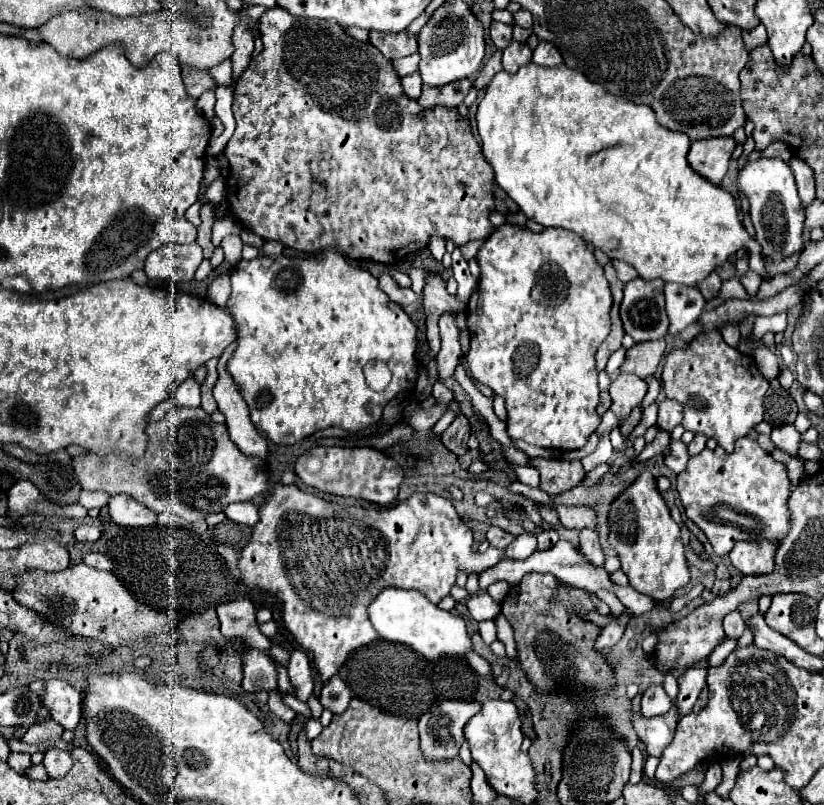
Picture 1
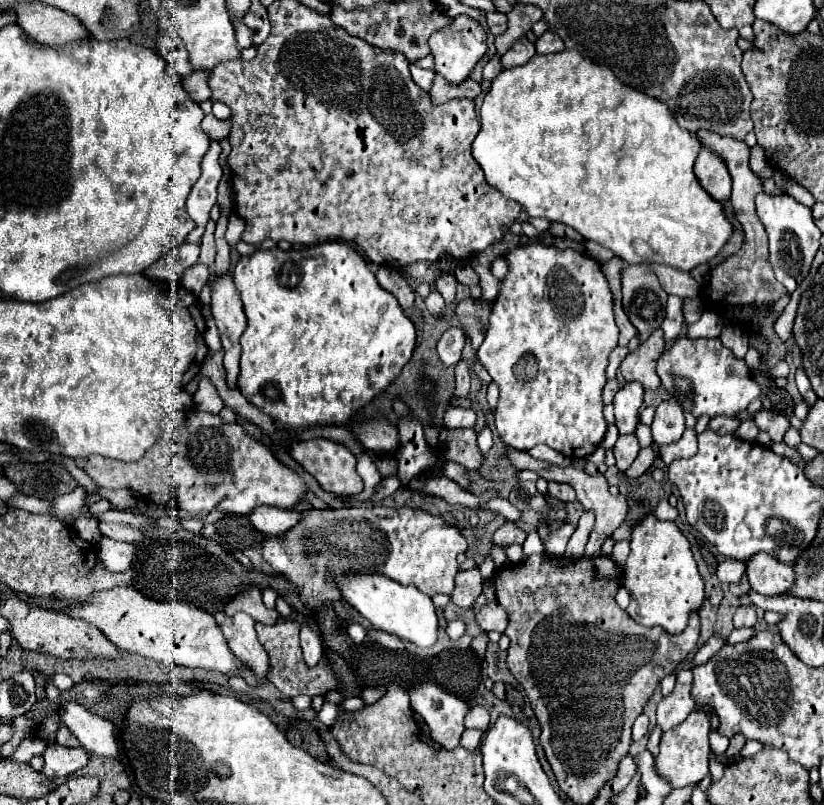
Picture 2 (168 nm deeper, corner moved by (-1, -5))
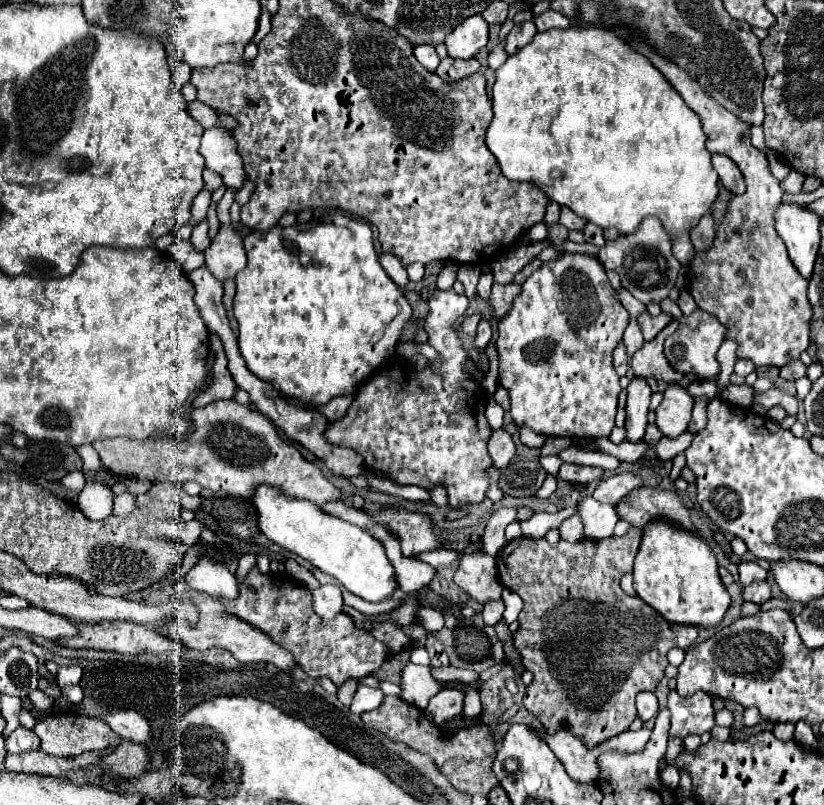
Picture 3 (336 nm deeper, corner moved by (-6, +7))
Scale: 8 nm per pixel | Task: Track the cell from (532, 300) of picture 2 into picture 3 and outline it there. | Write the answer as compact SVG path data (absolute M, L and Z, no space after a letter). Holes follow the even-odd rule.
M563 253L553 261L543 263L535 273L529 275L529 279L523 283L521 293L513 299L511 311L499 321L497 331L499 337L495 341L497 345L497 353L499 353L499 385L503 385L509 391L509 399L511 399L511 419L517 427L527 427L535 433L547 435L547 437L567 437L567 439L599 439L599 437L609 437L613 427L615 427L615 409L617 409L617 395L621 393L619 387L619 377L615 375L615 369L611 365L611 353L613 349L619 345L619 341L623 339L623 333L629 325L629 313L627 309L621 305L615 289L611 287L603 265L597 261L597 257L589 257L589 255L581 255L581 253Z

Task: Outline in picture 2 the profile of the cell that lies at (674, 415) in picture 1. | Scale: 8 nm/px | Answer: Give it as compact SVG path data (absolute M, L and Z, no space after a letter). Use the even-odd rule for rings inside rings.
M676 399L662 401L656 407L654 423L652 423L652 439L656 445L670 445L678 441L684 433L684 411Z

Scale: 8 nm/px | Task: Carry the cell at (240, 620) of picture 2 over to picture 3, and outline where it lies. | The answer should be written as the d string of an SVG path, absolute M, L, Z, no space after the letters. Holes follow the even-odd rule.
M209 557L199 559L197 565L187 573L185 579L191 589L205 591L211 597L219 597L219 599L227 599L227 601L239 597L235 575L231 575L227 567L223 567L221 563L209 559Z

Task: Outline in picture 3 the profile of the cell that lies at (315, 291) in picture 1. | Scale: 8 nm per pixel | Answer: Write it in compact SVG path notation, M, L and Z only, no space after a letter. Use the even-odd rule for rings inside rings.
M331 211L323 217L301 227L277 225L267 233L251 231L243 237L247 267L235 277L237 295L233 307L239 325L239 351L247 369L271 383L281 395L293 397L313 409L339 395L357 393L359 385L393 361L395 345L413 315L403 289L389 279L377 261L371 227L341 211ZM301 253L311 257L307 265L301 265Z

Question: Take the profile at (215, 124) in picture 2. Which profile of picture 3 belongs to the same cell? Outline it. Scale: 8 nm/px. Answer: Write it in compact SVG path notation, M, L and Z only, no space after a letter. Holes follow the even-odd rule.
M193 101L189 103L189 113L201 121L201 125L215 125L217 123L217 111L210 106L205 105L199 101Z

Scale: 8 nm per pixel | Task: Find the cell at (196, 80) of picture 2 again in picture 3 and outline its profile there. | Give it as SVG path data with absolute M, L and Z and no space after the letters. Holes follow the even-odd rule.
M181 61L181 63L177 63L177 65L171 69L171 75L173 75L175 85L183 87L183 85L187 85L189 79L191 79L191 67L187 67L187 63Z

